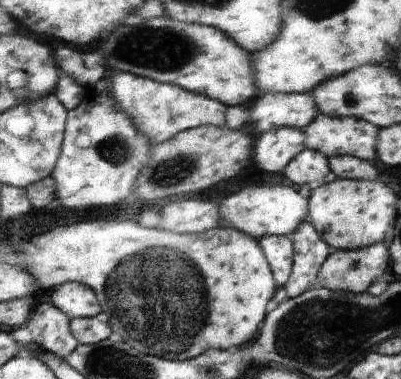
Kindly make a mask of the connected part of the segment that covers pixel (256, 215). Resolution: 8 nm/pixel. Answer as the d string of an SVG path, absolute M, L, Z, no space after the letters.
M247 187L221 201L219 221L221 227L235 228L257 240L267 236L287 237L307 219L307 199L295 187Z

